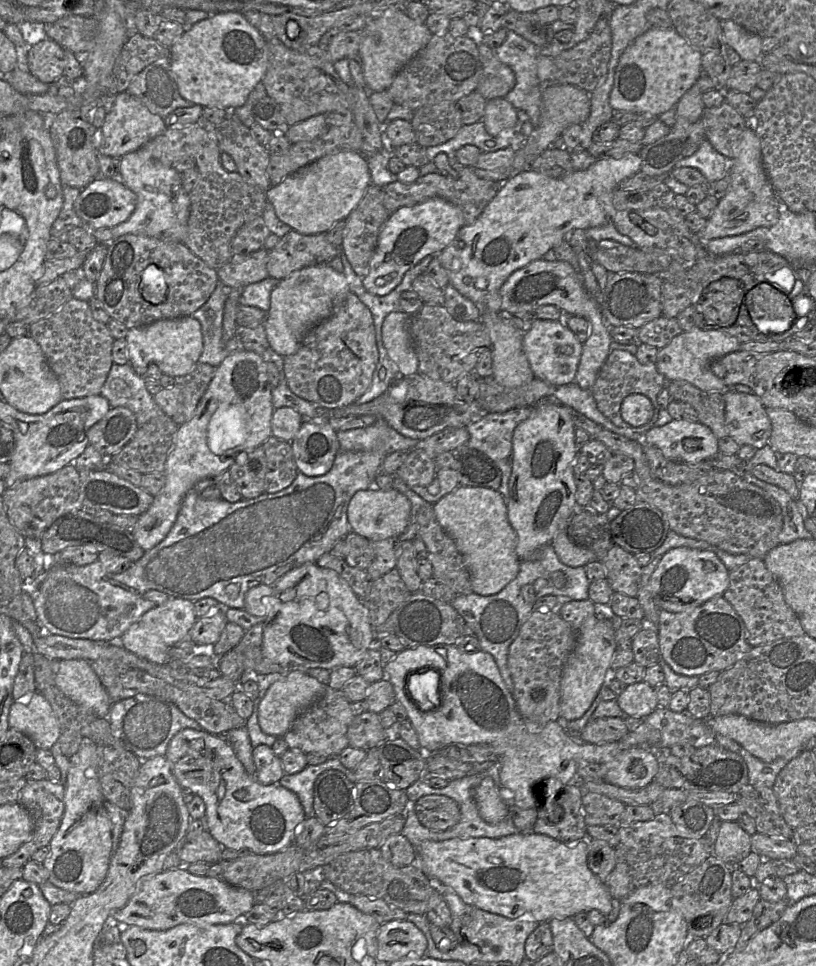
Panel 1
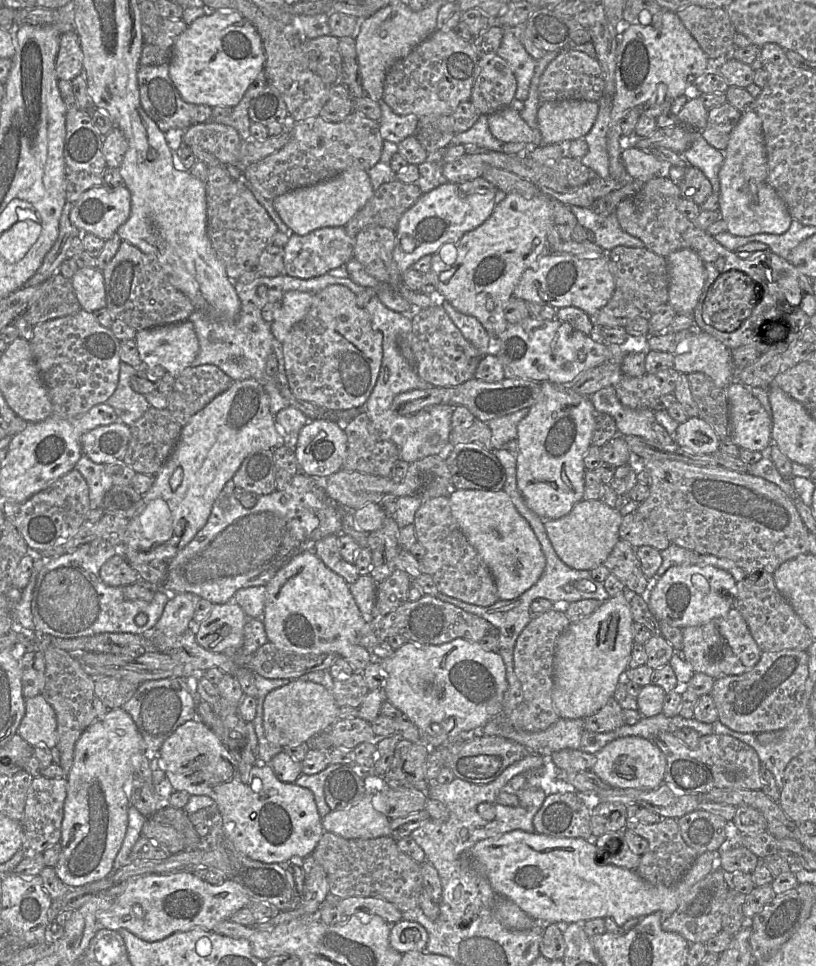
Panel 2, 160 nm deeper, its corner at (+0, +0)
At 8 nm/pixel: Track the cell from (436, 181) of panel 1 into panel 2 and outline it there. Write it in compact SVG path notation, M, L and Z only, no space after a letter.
M398 180L383 183L373 197L344 226L346 233L355 236L365 227L376 225L396 231L402 215L422 196L416 183Z

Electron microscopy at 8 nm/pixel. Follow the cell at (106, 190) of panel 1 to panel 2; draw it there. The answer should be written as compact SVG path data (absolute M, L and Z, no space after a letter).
M106 185L86 190L74 203L70 221L83 233L110 239L131 213L131 194L126 186Z

